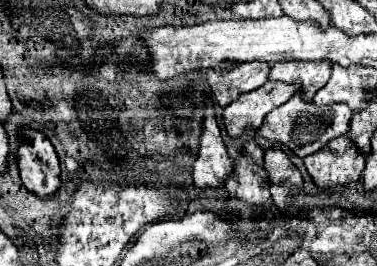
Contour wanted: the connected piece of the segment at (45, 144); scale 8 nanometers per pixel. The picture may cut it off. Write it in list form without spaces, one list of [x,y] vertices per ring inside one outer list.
[[[37,129],[19,131],[17,167],[23,185],[41,197],[53,195],[61,185],[57,153],[45,133]]]

